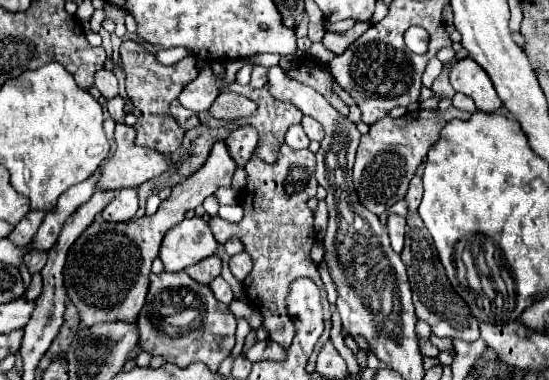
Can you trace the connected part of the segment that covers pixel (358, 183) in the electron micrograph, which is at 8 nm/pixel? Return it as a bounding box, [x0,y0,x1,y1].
[353,107,471,215]

